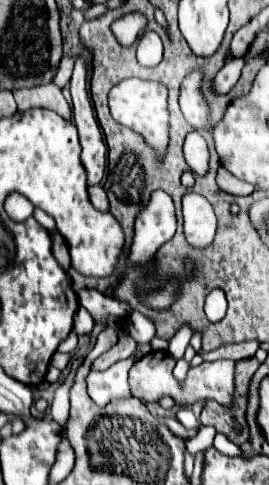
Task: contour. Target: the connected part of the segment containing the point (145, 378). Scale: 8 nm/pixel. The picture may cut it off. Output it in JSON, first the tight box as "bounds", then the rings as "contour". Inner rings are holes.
{"bounds":[128,352,186,404],"contour":[[[168,352],[146,354],[130,370],[130,380],[128,380],[130,382],[130,392],[142,402],[158,402],[162,396],[172,396],[176,400],[176,404],[184,404],[186,400],[182,398],[182,386],[172,376],[174,364],[176,364],[176,360]]]}

